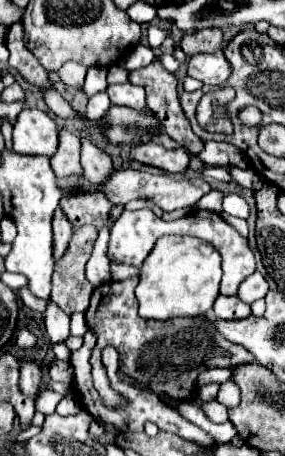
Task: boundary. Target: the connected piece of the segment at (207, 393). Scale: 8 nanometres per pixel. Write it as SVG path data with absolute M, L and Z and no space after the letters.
M206 384L206 386L202 386L202 388L200 388L198 398L200 398L202 402L212 402L212 400L216 400L218 388L220 388L220 384Z

